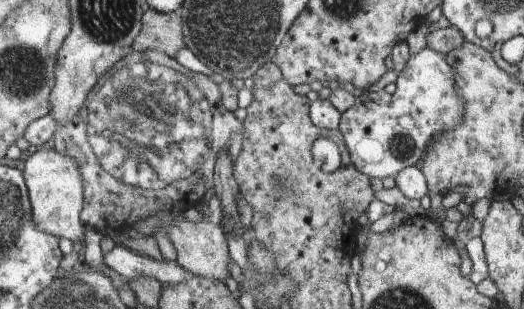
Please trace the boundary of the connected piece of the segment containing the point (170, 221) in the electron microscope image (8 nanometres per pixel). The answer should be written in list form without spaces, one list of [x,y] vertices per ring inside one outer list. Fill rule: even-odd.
[[[163,210],[155,216],[149,216],[141,224],[136,224],[136,230],[139,230],[146,236],[155,234],[155,228],[167,224],[169,226],[169,236],[176,247],[178,262],[193,276],[207,278],[209,280],[223,280],[229,273],[229,263],[235,261],[231,257],[231,248],[229,247],[228,237],[226,236],[225,227],[222,224],[213,224],[209,221],[189,222],[181,218],[179,211]]]

